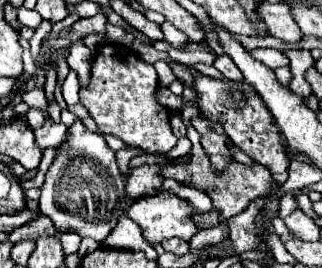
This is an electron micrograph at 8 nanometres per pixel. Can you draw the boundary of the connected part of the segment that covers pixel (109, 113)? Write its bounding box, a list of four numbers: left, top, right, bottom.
[81,44,177,154]

